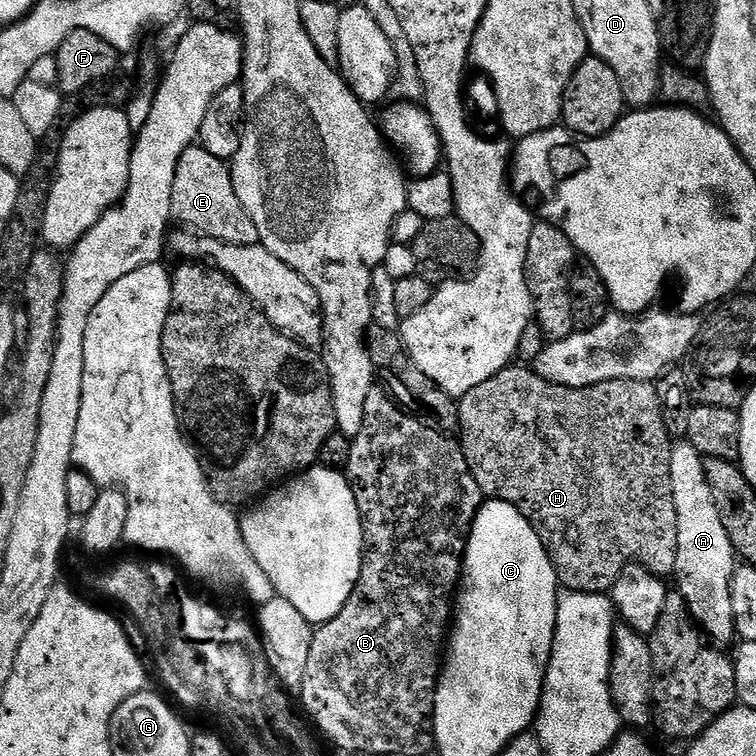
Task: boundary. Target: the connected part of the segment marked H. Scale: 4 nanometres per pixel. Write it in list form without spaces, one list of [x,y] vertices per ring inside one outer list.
[[[509,366],[494,374],[494,378],[486,378],[482,386],[474,386],[474,390],[459,397],[458,407],[460,449],[464,451],[470,474],[474,474],[474,482],[478,482],[481,497],[501,500],[514,506],[518,514],[522,514],[522,518],[534,526],[554,566],[557,581],[567,591],[611,593],[618,574],[622,574],[628,564],[640,564],[661,578],[671,577],[675,573],[678,562],[678,510],[670,486],[670,454],[674,440],[667,432],[655,383],[647,380],[611,380],[585,388],[571,388],[546,382],[546,378],[542,378],[531,367]]]

